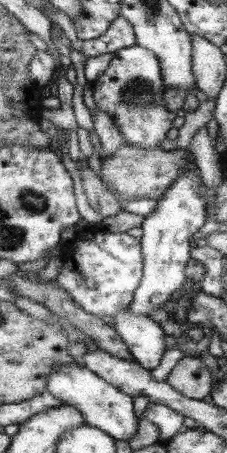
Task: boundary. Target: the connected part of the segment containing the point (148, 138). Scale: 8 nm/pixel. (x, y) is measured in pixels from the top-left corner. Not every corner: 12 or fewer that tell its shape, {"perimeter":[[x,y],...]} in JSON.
{"perimeter":[[117,50],[90,85],[125,144],[158,148],[176,114],[161,61]]}

